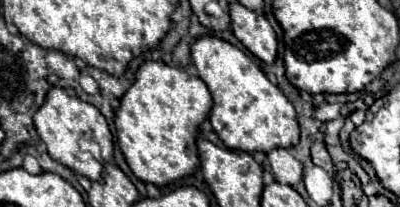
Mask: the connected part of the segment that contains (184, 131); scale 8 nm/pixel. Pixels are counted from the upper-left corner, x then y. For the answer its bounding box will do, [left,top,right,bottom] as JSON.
[115,61,213,187]

